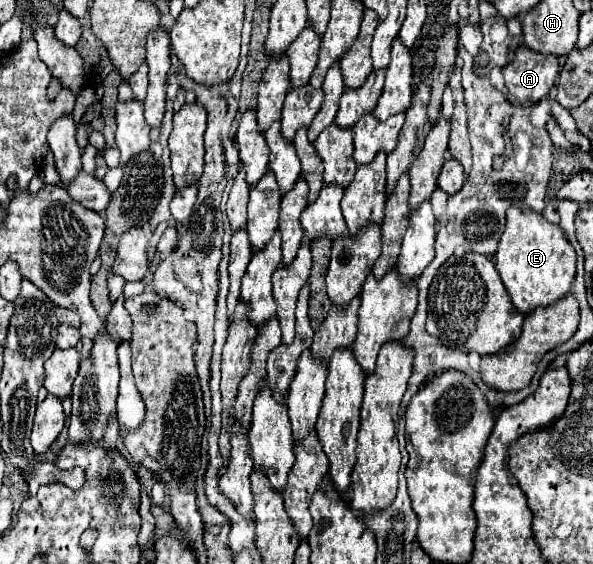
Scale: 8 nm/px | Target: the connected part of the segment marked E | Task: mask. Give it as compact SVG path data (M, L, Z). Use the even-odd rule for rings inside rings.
M507 209L507 227L499 239L495 267L503 279L515 309L523 315L545 307L569 293L575 277L575 249L559 225L549 223L533 209Z

